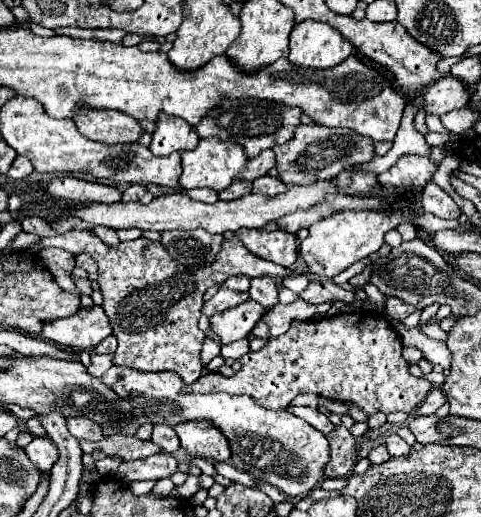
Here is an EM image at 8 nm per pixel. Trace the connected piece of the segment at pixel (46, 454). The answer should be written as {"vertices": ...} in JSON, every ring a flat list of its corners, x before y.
{"vertices":[[33,437,33,441,25,447,25,453,41,471,51,471,55,459,59,457,55,445,47,437]]}

